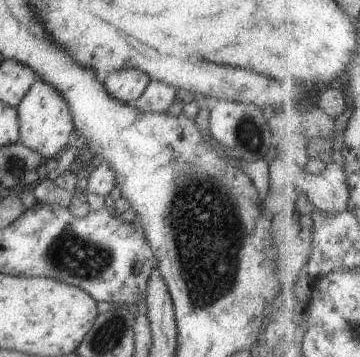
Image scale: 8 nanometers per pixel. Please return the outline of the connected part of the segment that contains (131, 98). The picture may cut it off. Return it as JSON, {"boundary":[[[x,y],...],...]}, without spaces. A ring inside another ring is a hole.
{"boundary":[[[134,69],[110,71],[102,81],[105,93],[124,104],[133,102],[145,91],[150,82],[146,73]]]}

